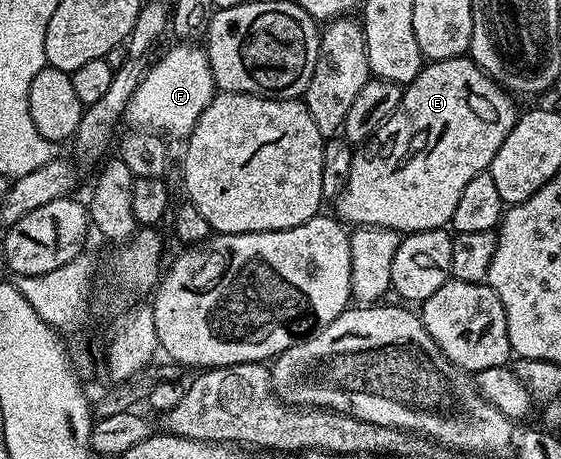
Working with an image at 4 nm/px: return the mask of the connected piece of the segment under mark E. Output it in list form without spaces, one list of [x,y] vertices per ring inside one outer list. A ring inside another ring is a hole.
[[[468,56],[448,58],[438,62],[426,61],[420,72],[415,76],[415,80],[411,80],[402,89],[399,104],[391,112],[389,119],[369,139],[360,143],[359,149],[354,153],[351,160],[351,176],[347,176],[347,188],[343,188],[343,192],[335,200],[335,206],[337,206],[336,217],[342,223],[353,228],[358,226],[382,226],[383,228],[396,230],[402,235],[414,234],[420,230],[439,230],[448,227],[455,216],[455,207],[459,205],[459,196],[463,196],[463,188],[467,188],[467,184],[471,184],[471,180],[475,180],[475,176],[488,171],[495,152],[499,152],[499,144],[503,144],[503,140],[507,140],[511,128],[517,123],[519,109],[517,110],[517,106],[513,102],[516,102],[514,95],[503,89],[498,82],[488,78],[473,63],[473,59]]]

